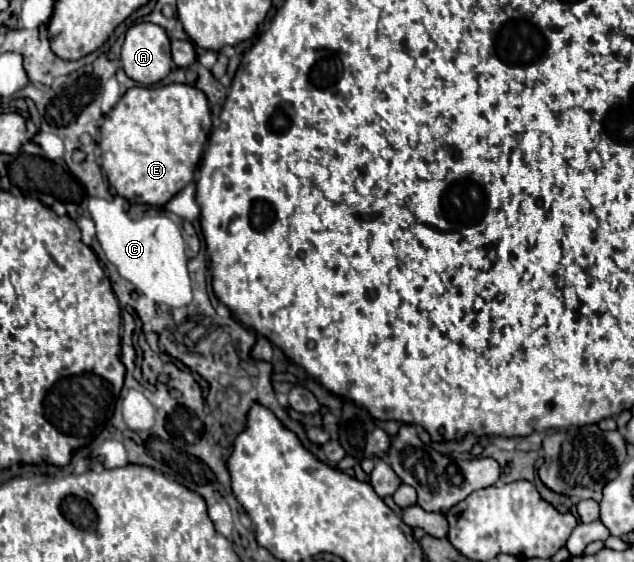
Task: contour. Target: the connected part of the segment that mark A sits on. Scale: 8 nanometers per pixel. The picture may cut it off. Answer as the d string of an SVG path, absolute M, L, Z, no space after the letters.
M139 22L125 34L121 64L129 78L143 86L161 82L173 66L169 36L153 22Z

